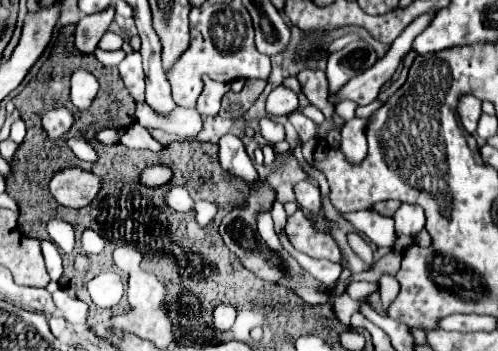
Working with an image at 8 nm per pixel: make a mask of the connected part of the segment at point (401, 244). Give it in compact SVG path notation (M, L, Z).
M401 204L401 208L395 212L395 232L397 232L397 244L395 252L403 252L413 244L413 234L417 234L425 226L425 214L423 208L417 204Z

